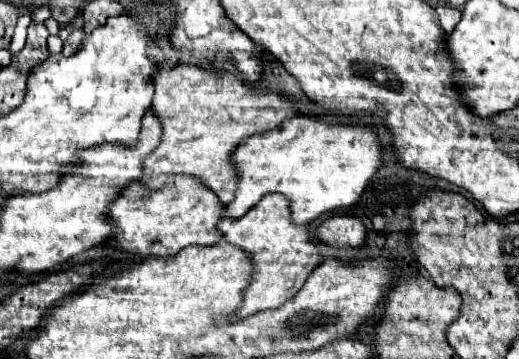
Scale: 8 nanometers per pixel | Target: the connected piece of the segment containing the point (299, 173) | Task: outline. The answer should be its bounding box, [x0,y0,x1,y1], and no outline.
[223,117,381,225]

